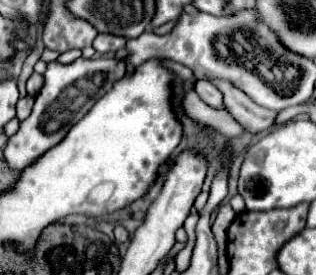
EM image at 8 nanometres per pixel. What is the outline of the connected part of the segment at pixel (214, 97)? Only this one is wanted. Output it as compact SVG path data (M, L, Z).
M200 81L200 83L196 83L194 91L200 95L200 99L202 99L206 105L210 105L210 107L214 107L214 109L226 109L226 107L224 107L224 101L222 101L222 93L220 93L220 91L216 89L216 85L212 85L210 81Z

